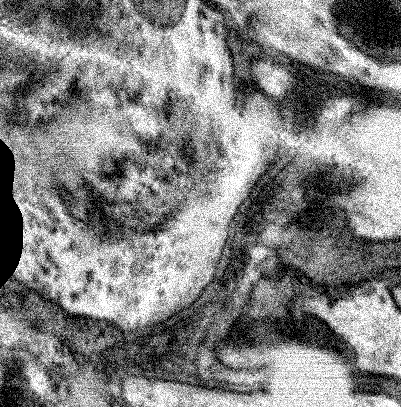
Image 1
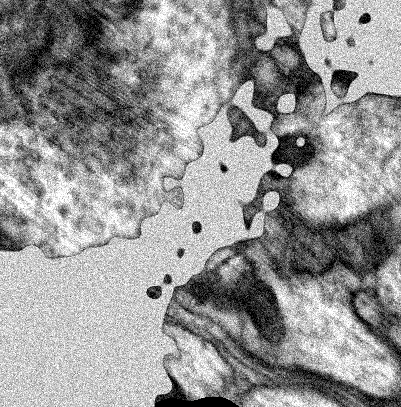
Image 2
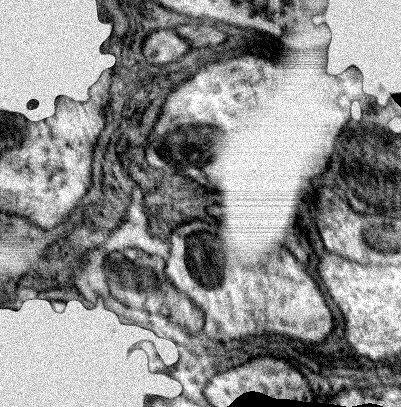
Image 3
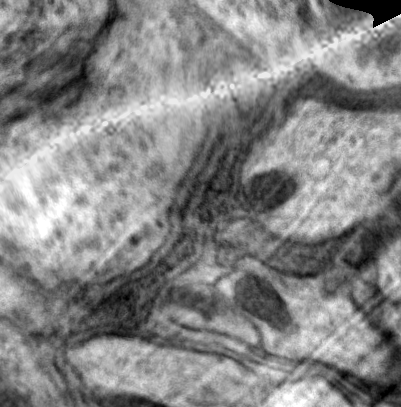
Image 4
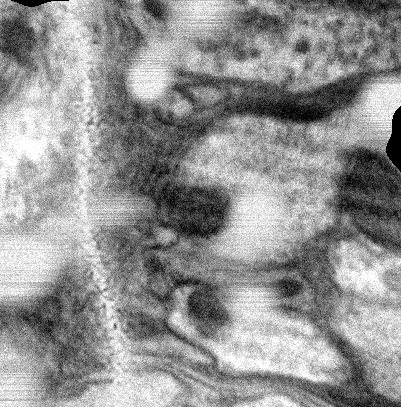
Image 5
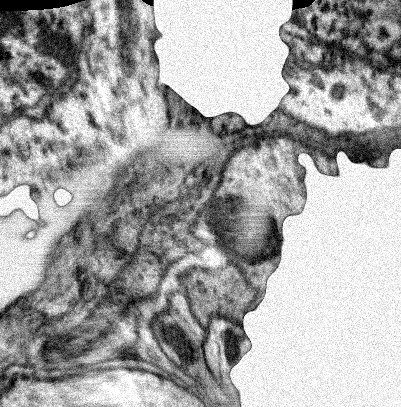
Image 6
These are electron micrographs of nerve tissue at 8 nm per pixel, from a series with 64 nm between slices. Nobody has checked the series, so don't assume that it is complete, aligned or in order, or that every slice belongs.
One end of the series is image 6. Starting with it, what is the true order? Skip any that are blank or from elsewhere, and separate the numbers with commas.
6, 5, 3, 4, 2, 1

